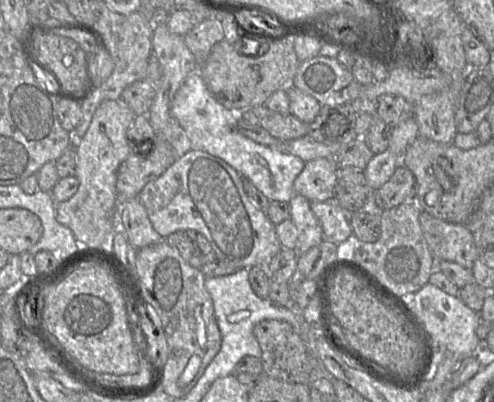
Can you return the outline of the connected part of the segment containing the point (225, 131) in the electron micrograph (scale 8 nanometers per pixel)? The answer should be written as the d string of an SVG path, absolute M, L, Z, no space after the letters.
M198 71L187 76L174 95L170 113L190 140L192 150L201 150L222 159L242 177L247 178L269 200L289 204L293 184L305 162L297 156L259 144L237 130L238 114L221 105L209 92Z

